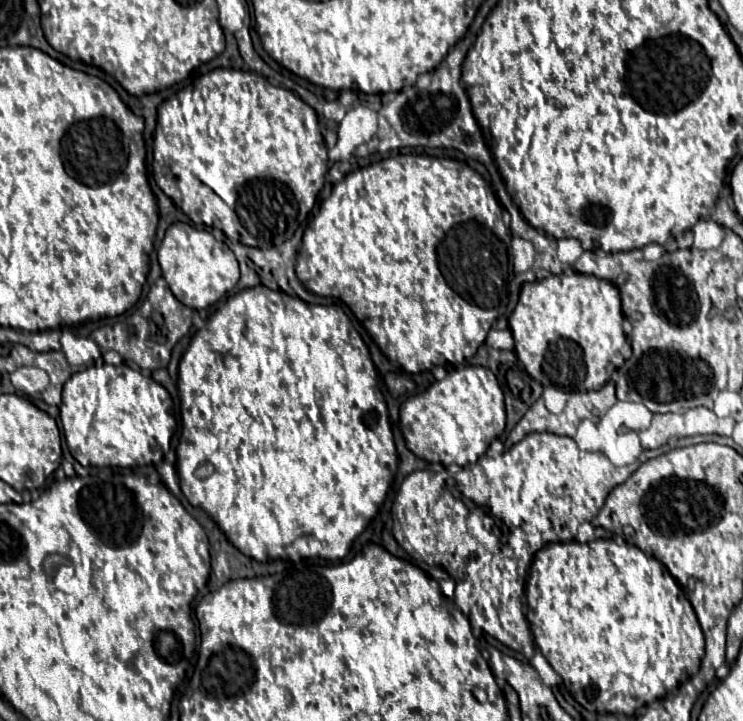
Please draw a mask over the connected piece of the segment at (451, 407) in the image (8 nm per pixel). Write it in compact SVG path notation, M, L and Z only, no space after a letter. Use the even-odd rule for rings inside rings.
M479 365L451 367L443 381L421 395L409 397L400 408L400 427L407 447L429 463L473 465L505 429L503 391L491 369Z

